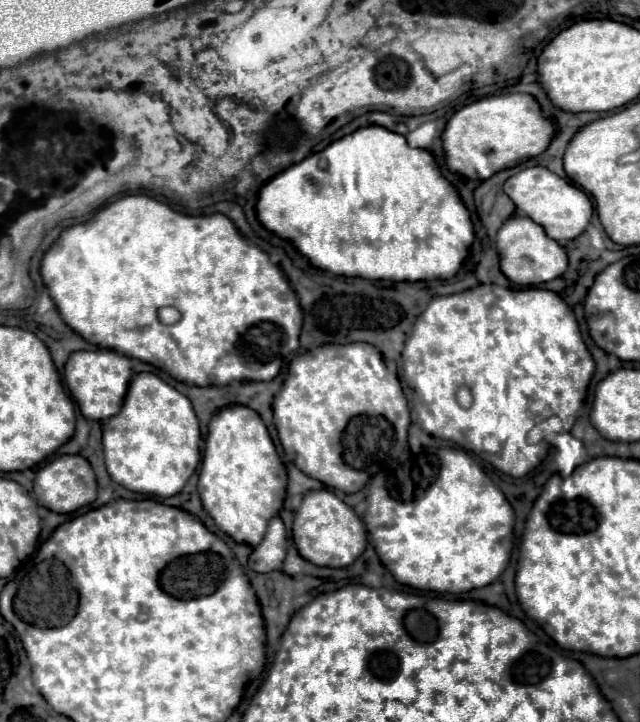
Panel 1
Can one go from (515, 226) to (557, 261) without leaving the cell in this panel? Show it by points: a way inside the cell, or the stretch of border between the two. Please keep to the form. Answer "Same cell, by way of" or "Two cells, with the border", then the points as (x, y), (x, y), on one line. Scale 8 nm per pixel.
Same cell, by way of (532, 231), (546, 259)

